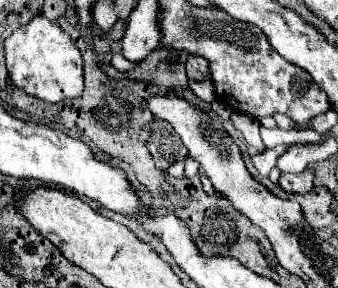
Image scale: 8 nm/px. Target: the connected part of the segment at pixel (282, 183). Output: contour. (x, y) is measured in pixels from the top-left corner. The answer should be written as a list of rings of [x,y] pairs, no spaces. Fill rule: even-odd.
[[[305,171],[305,173],[281,173],[277,185],[287,191],[287,193],[299,193],[305,195],[313,189],[313,173]]]

